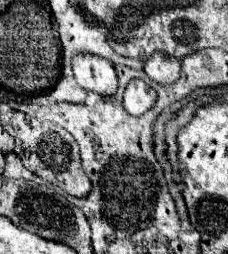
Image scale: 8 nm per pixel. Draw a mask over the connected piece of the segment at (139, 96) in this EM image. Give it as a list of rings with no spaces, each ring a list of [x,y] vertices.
[[[131,80],[123,94],[123,106],[131,116],[143,116],[147,110],[153,108],[155,100],[157,92],[143,80]]]

